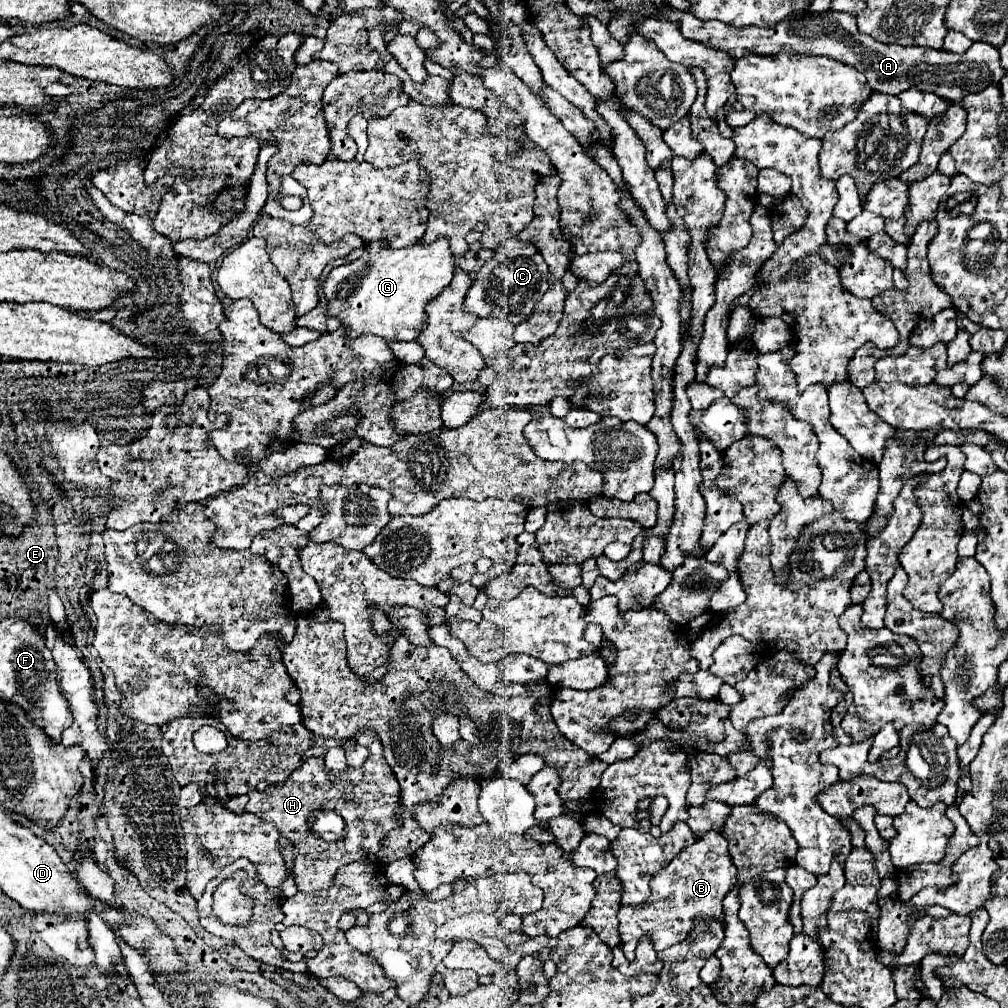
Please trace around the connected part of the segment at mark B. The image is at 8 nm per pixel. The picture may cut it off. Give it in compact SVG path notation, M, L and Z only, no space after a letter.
M710 830L694 844L686 846L666 868L654 874L652 878L652 896L642 906L628 906L618 910L620 920L620 938L624 942L624 954L628 960L634 958L634 948L638 946L644 934L650 934L656 950L666 950L672 944L682 942L686 934L694 928L694 916L700 918L722 918L722 898L734 886L736 866L728 852L726 838Z

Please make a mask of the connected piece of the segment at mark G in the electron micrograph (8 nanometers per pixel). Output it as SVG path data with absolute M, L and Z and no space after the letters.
M446 240L428 246L414 244L400 250L382 248L378 242L366 244L364 254L358 260L332 268L324 280L322 292L328 300L326 314L346 328L346 338L350 340L364 334L376 334L388 342L416 340L426 328L426 302L450 284L454 268L454 256L450 254Z

